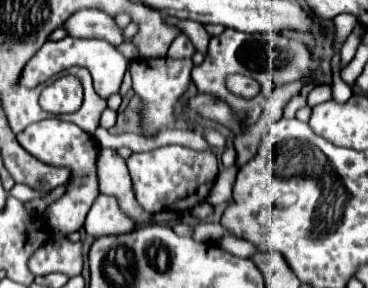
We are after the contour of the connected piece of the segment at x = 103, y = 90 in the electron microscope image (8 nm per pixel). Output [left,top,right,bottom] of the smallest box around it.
[19,38,127,98]

